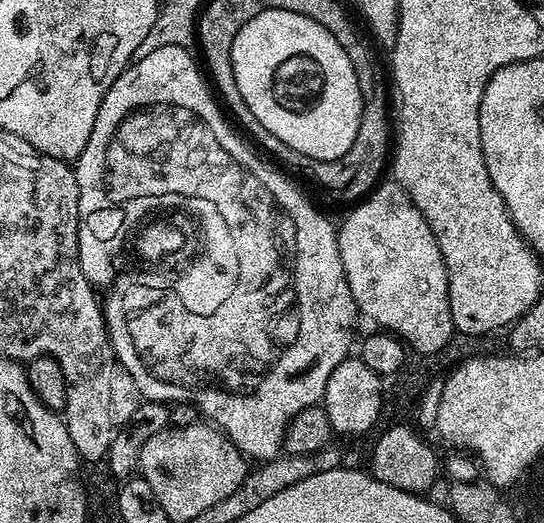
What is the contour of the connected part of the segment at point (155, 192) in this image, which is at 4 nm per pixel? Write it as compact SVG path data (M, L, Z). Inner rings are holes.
M156 47L147 51L129 63L114 85L110 85L98 109L90 141L86 141L86 149L82 149L80 158L74 163L78 181L78 245L82 273L97 288L108 287L112 283L108 296L102 299L108 338L112 341L119 366L134 377L141 396L154 403L191 405L207 422L219 427L249 460L269 461L281 454L284 432L288 430L290 421L302 413L302 409L315 407L323 400L330 373L338 369L343 359L349 358L351 351L348 350L354 347L352 334L356 331L358 308L342 269L336 240L338 231L334 223L332 227L331 221L283 175L283 170L277 169L271 162L263 163L255 155L257 152L239 134L236 136L232 132L233 124L226 118L197 60L196 64L180 47Z

